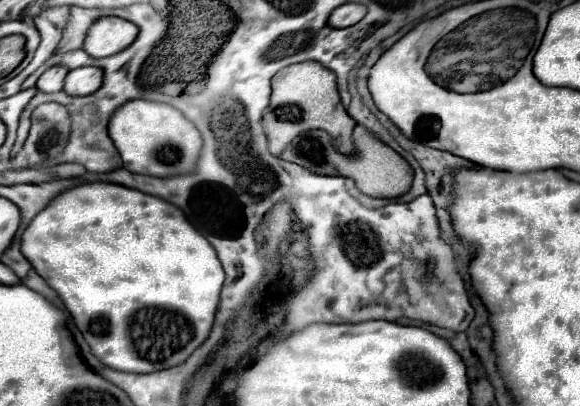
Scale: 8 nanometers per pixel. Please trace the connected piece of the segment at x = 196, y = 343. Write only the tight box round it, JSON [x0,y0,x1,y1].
[21,182,225,374]

